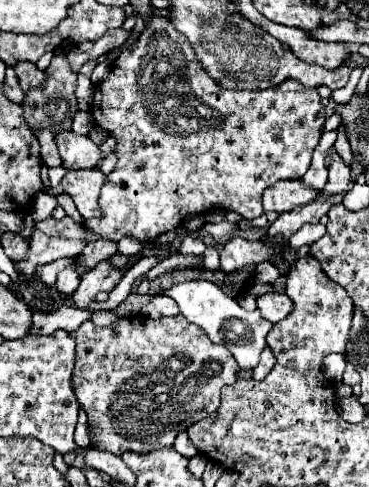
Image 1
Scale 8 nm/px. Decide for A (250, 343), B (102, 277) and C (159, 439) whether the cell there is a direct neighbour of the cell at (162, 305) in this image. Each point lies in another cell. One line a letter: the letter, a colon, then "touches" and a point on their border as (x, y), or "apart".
A: touches (173, 299)
B: apart
C: touches (157, 318)

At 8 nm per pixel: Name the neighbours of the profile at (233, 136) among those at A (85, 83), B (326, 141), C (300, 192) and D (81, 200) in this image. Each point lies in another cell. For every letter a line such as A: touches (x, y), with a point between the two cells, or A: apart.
A: touches (92, 97)
B: touches (311, 156)
C: touches (270, 186)
D: touches (98, 202)

